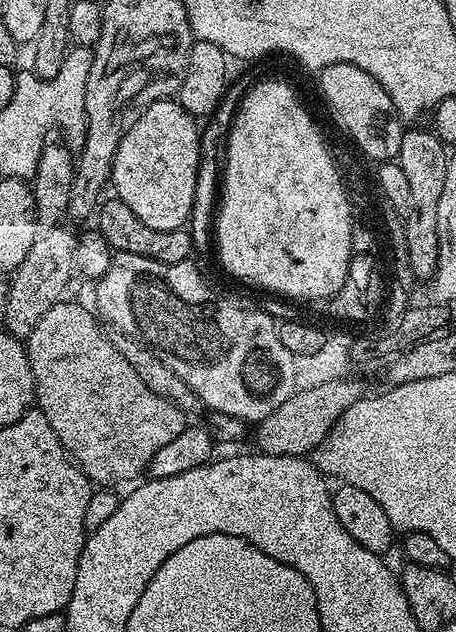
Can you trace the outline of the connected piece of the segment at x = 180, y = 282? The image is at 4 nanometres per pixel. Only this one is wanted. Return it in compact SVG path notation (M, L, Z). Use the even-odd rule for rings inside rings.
M115 252L108 271L97 278L95 285L98 285L94 289L97 316L107 326L114 325L110 327L148 347L160 363L172 367L172 371L176 371L176 375L192 387L207 410L224 412L247 423L257 423L272 415L280 403L293 395L299 384L299 362L292 351L280 343L279 322L261 308L245 309L218 297L217 291L190 261L165 265L140 255Z

